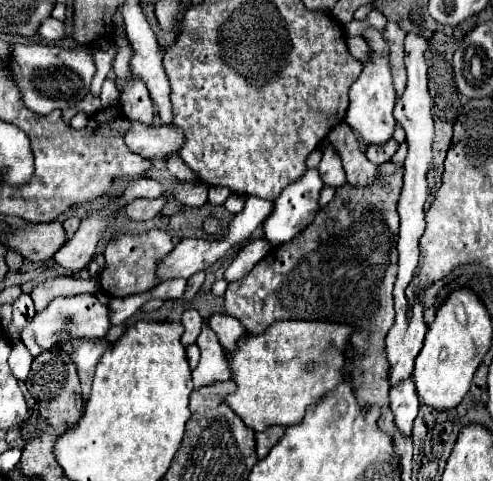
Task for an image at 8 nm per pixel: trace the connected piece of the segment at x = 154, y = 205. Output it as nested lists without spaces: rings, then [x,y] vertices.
[[[160,197],[160,199],[138,199],[126,207],[126,217],[130,221],[150,221],[160,213],[162,207],[164,207],[164,197]]]

